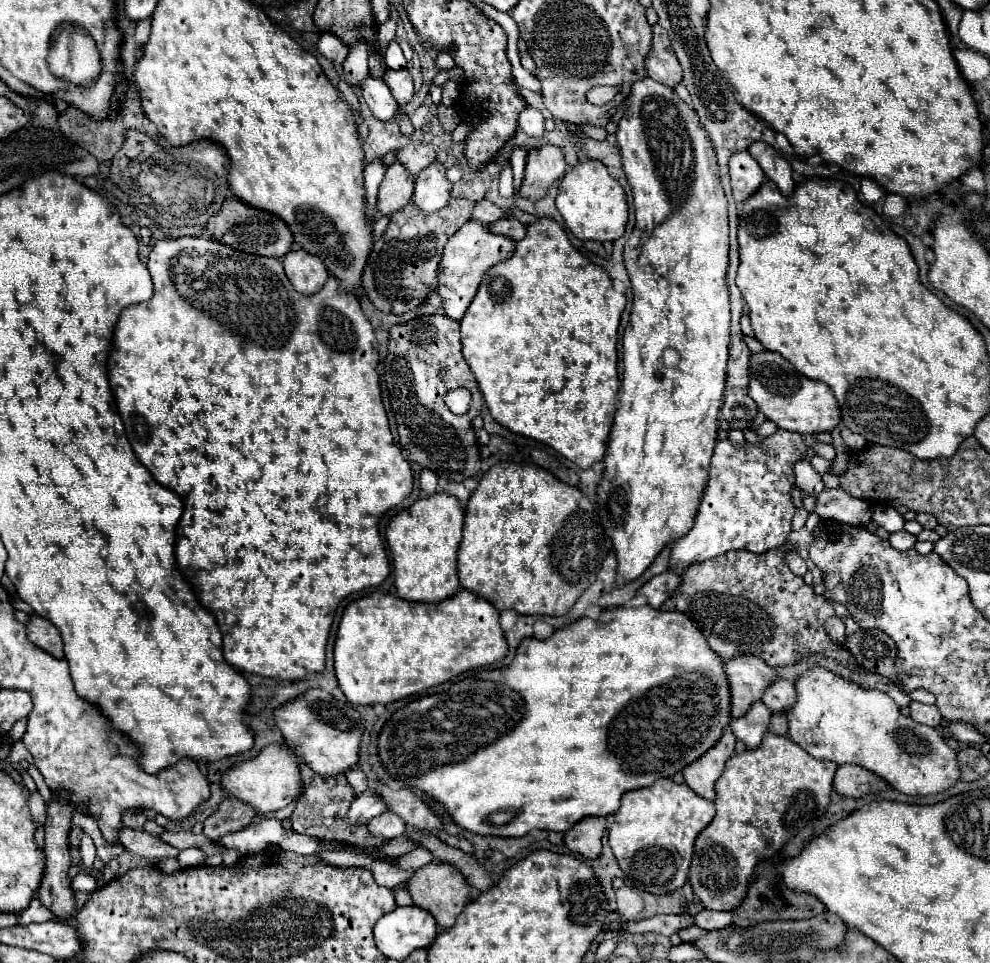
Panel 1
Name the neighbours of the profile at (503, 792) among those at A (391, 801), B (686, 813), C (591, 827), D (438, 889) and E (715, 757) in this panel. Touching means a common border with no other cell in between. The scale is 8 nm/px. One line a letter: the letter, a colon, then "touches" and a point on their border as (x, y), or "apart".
A: touches (411, 789)
B: touches (640, 788)
C: touches (583, 818)
D: apart
E: touches (705, 750)

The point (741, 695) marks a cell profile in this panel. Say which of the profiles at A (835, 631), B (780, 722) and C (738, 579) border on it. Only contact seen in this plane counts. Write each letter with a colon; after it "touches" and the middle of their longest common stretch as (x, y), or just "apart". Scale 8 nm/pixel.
A: apart
B: apart
C: touches (754, 656)

